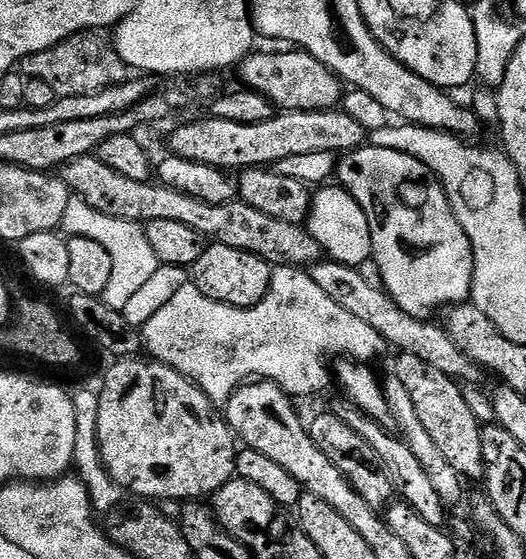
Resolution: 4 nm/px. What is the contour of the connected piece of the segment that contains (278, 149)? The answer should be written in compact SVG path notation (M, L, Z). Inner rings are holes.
M339 107L321 111L279 111L268 121L248 125L212 115L207 119L208 121L193 121L189 125L172 128L169 149L176 157L189 159L193 163L205 163L224 171L271 167L289 156L313 152L346 155L351 150L360 148L369 137L361 123Z

